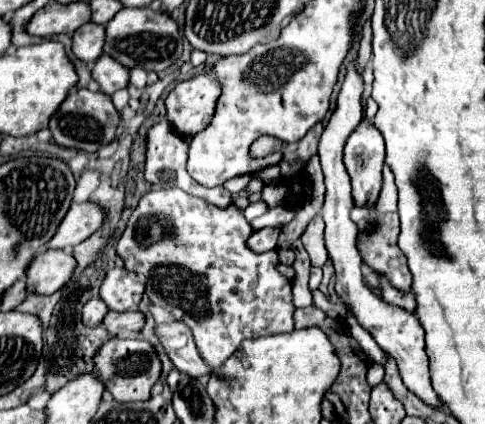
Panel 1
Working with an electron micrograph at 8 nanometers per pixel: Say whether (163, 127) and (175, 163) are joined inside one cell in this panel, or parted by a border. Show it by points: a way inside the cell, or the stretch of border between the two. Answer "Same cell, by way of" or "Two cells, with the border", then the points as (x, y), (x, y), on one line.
Same cell, by way of (165, 139), (180, 146)

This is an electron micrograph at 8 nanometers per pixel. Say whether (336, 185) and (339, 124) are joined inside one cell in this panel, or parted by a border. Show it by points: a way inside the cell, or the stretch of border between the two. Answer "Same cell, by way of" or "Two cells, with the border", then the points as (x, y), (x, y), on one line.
Same cell, by way of (338, 155)

